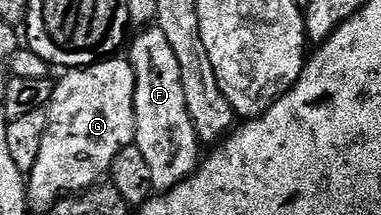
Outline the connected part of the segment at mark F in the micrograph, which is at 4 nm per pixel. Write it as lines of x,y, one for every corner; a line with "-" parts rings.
156,26
136,34
138,36
133,40
133,56
131,55
135,74
135,143
139,150
143,150
143,158
147,158
147,170
151,170
154,189
164,194
196,172
199,141
187,108
179,58
175,56
171,42
167,42
167,38

